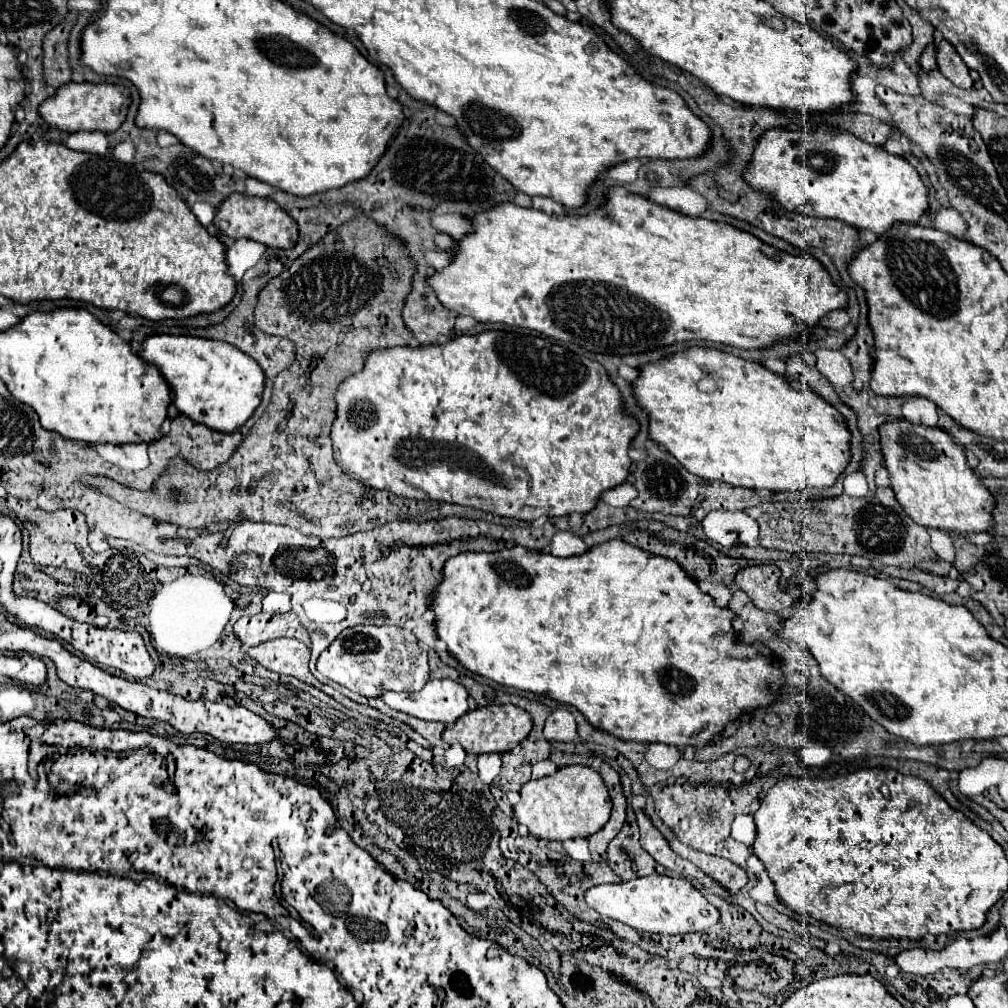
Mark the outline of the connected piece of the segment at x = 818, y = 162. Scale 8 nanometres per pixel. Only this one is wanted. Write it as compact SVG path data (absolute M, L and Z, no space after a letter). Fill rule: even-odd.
M821 125L815 137L801 139L797 131L791 129L769 129L757 143L753 153L753 163L745 173L745 181L761 191L773 195L787 211L797 211L813 217L833 217L841 219L857 229L869 229L873 233L887 233L895 223L919 223L921 215L929 211L929 191L923 185L917 169L903 157L887 153L883 147L869 145L851 133Z

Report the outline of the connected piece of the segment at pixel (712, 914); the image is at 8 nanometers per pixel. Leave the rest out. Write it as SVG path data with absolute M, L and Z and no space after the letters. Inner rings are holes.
M647 875L621 883L595 885L585 893L585 901L603 917L617 919L637 931L675 935L709 929L719 921L719 909L713 907L687 879L667 875Z

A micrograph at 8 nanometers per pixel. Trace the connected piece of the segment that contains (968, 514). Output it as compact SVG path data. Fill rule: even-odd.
M905 419L889 421L879 427L885 467L891 475L893 491L901 507L923 527L941 529L951 535L967 537L995 527L995 497L969 467L965 451L945 431L937 427L913 425Z

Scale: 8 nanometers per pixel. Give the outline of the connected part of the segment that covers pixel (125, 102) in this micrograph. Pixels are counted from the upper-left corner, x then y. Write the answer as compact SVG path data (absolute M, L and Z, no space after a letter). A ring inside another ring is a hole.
M67 83L53 97L41 103L41 117L63 131L105 131L113 133L121 127L131 105L131 93L121 83Z

